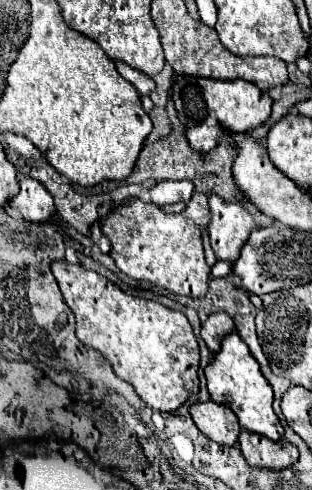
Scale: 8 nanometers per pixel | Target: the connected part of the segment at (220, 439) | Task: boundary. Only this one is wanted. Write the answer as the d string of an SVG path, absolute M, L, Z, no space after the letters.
M214 400L194 402L190 406L190 416L198 430L206 434L210 440L226 446L234 446L238 440L238 432L242 430L234 412L226 404L218 404Z

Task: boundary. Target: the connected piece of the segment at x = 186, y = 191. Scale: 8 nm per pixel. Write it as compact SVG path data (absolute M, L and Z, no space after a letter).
M180 180L180 182L158 182L152 190L152 202L156 206L164 206L164 204L176 204L176 202L188 202L190 196L194 192L194 184L190 184L190 180Z

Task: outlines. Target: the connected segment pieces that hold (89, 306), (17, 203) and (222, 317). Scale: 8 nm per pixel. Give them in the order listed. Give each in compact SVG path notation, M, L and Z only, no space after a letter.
M66 260L50 264L64 302L76 316L76 336L86 346L108 356L112 370L134 386L152 410L174 412L188 394L198 394L200 350L188 318L160 302L122 292L108 278Z
M18 174L20 192L10 198L10 206L28 222L42 222L54 214L54 200L50 192L34 178Z
M216 312L216 314L210 314L204 322L202 322L202 330L200 330L200 336L204 338L206 346L212 350L212 352L218 352L220 348L220 342L226 334L234 332L234 322L232 318L226 314L226 312Z

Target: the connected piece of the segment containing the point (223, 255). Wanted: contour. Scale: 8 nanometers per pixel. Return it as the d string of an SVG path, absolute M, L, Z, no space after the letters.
M208 194L208 204L212 210L212 220L208 226L212 250L218 260L236 262L248 236L258 226L240 204L226 202L216 194Z

